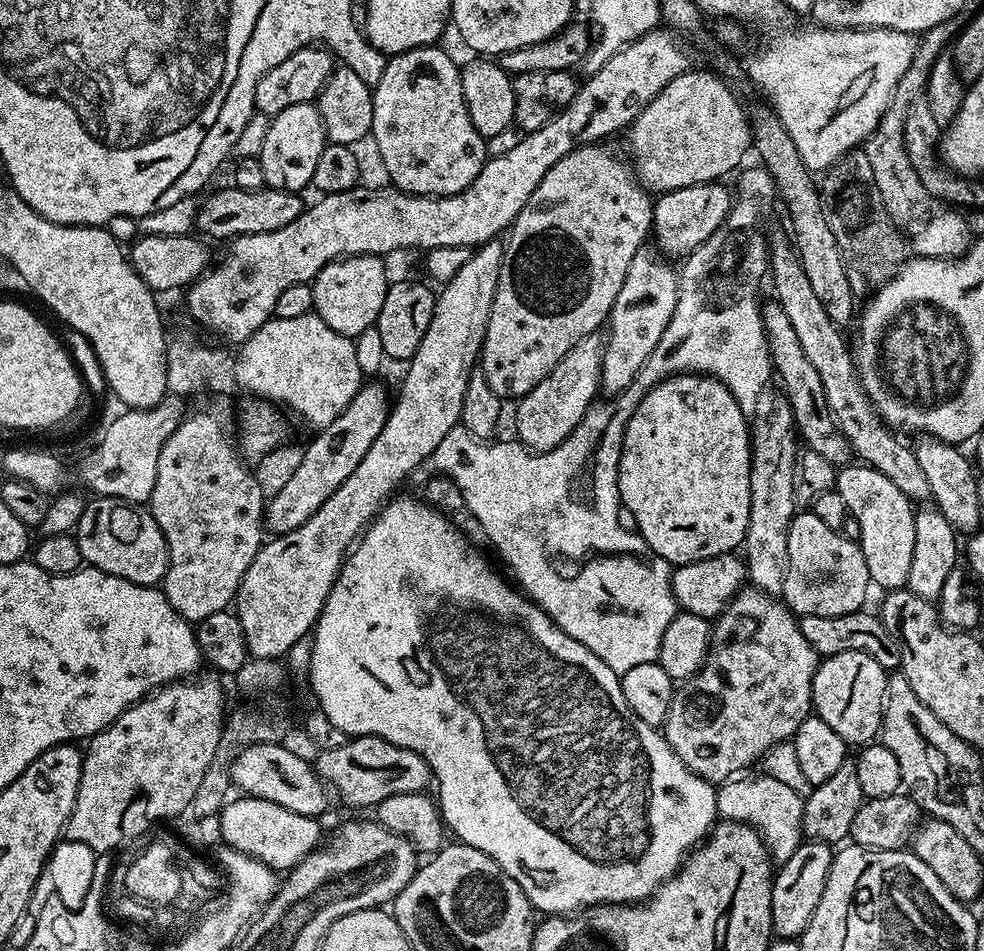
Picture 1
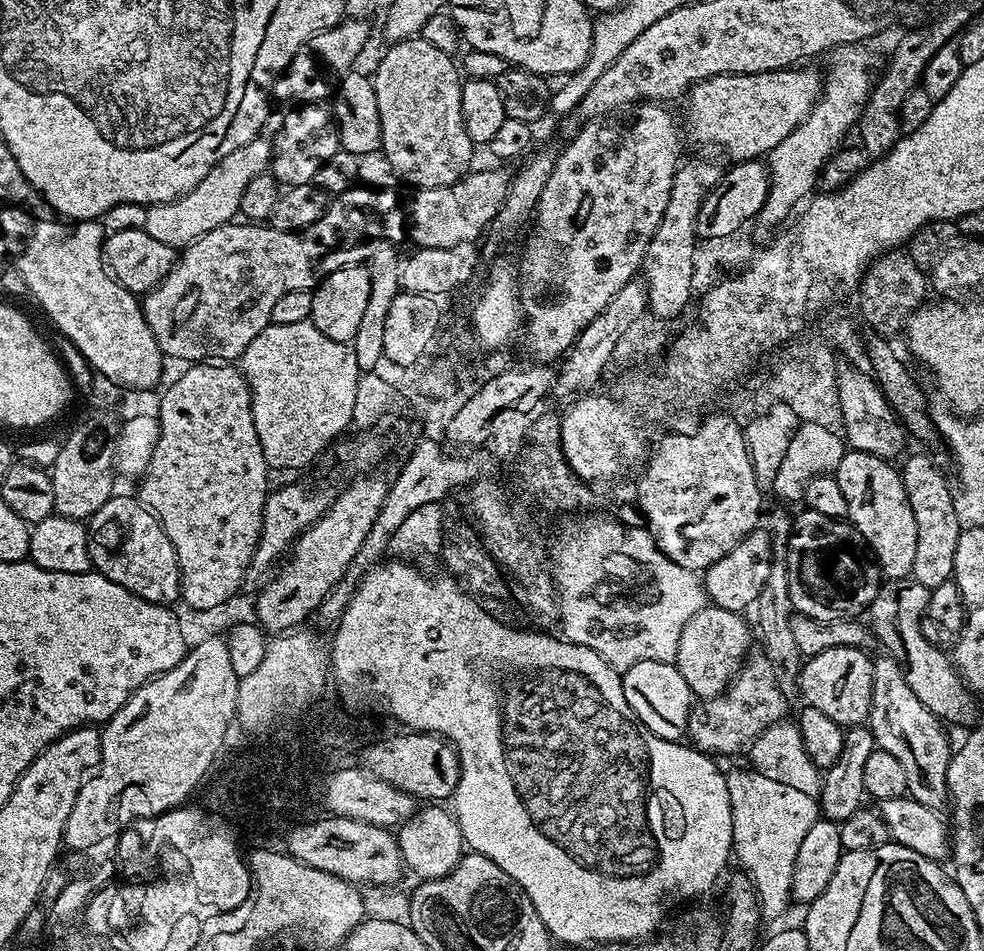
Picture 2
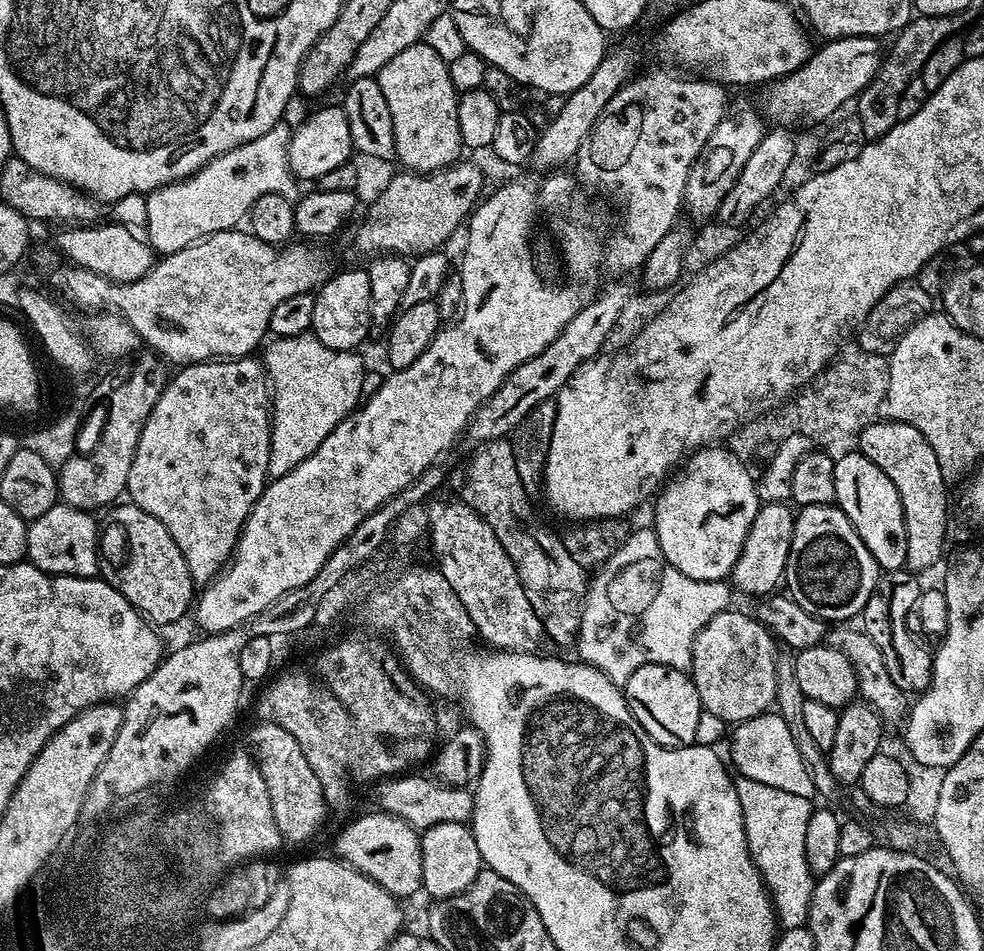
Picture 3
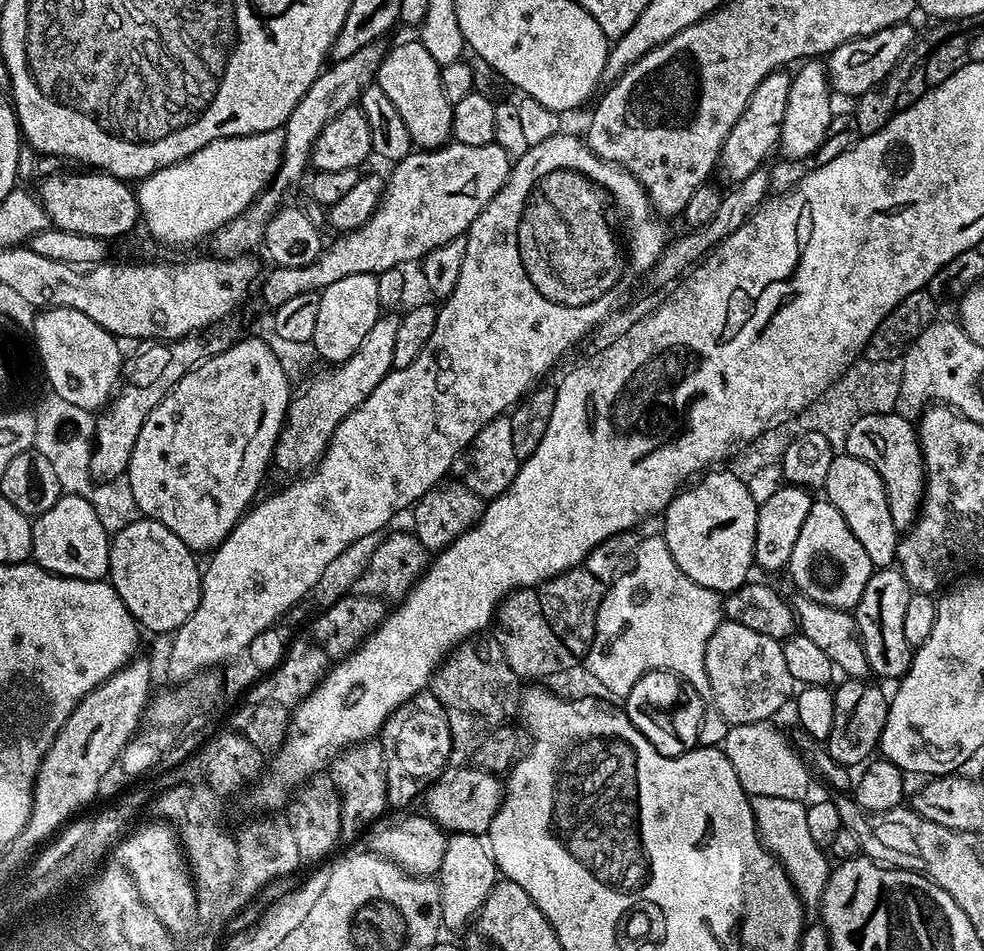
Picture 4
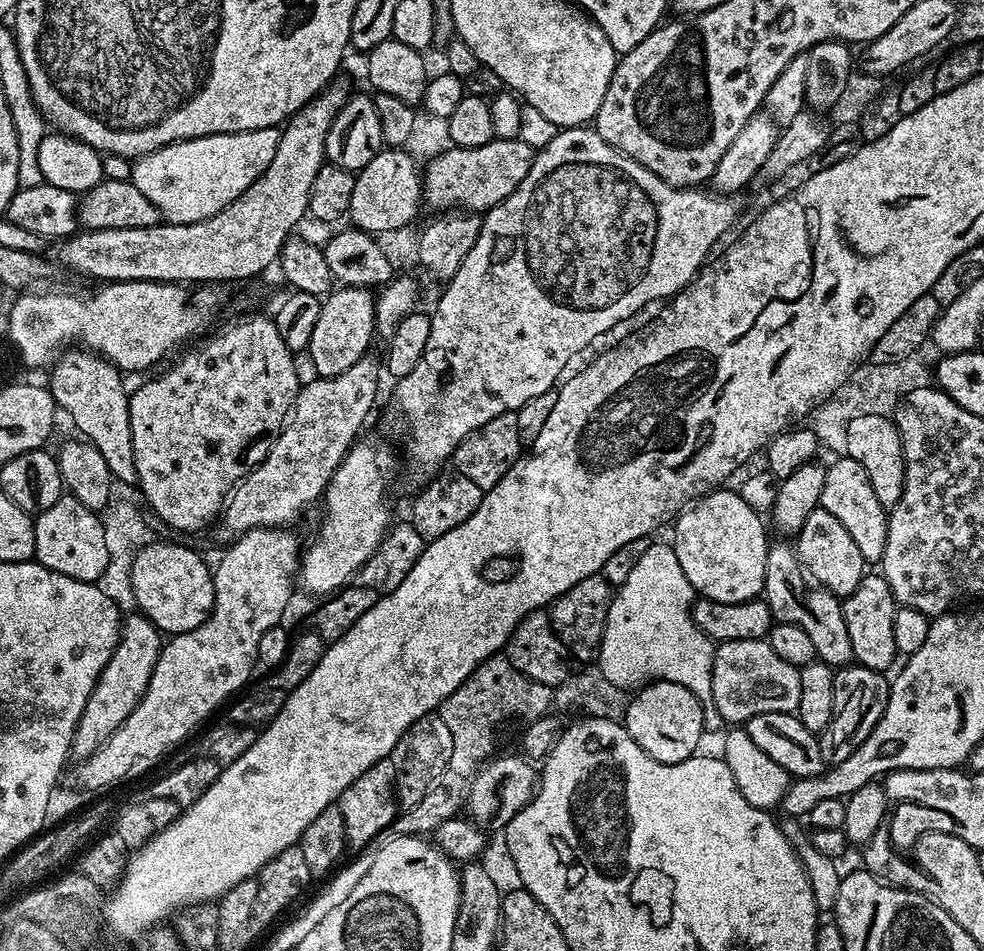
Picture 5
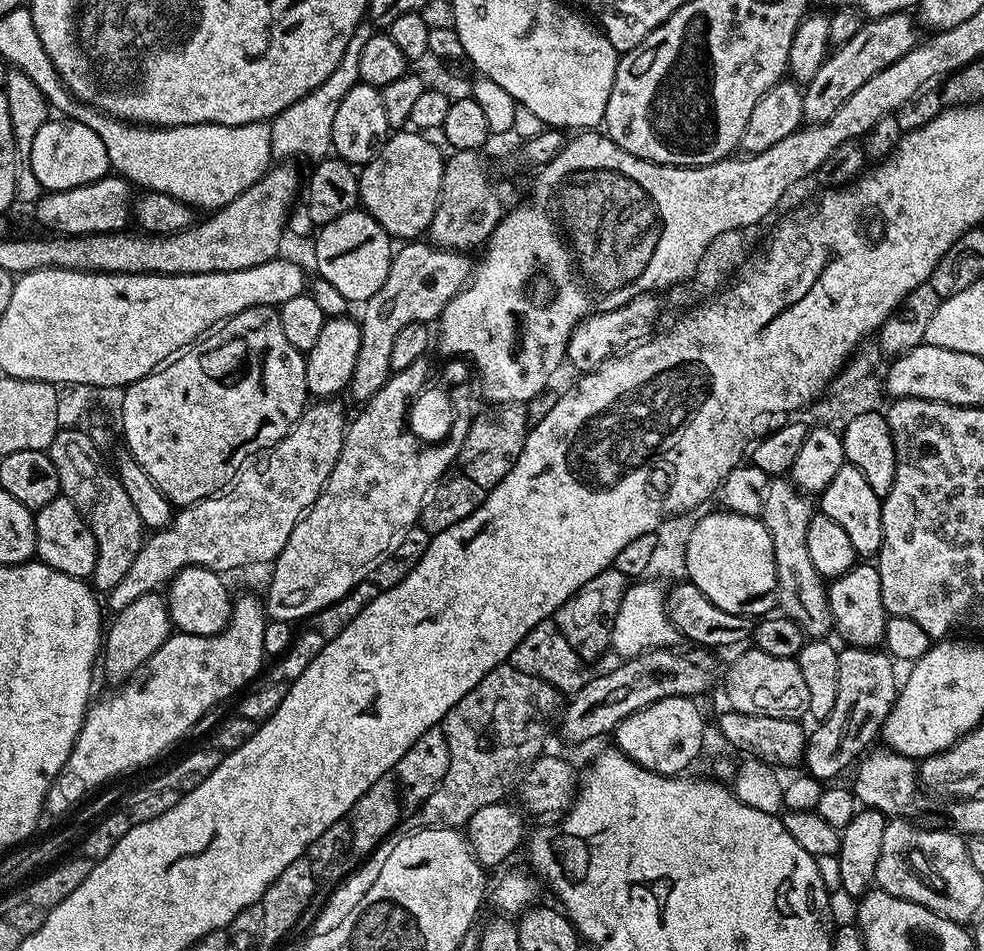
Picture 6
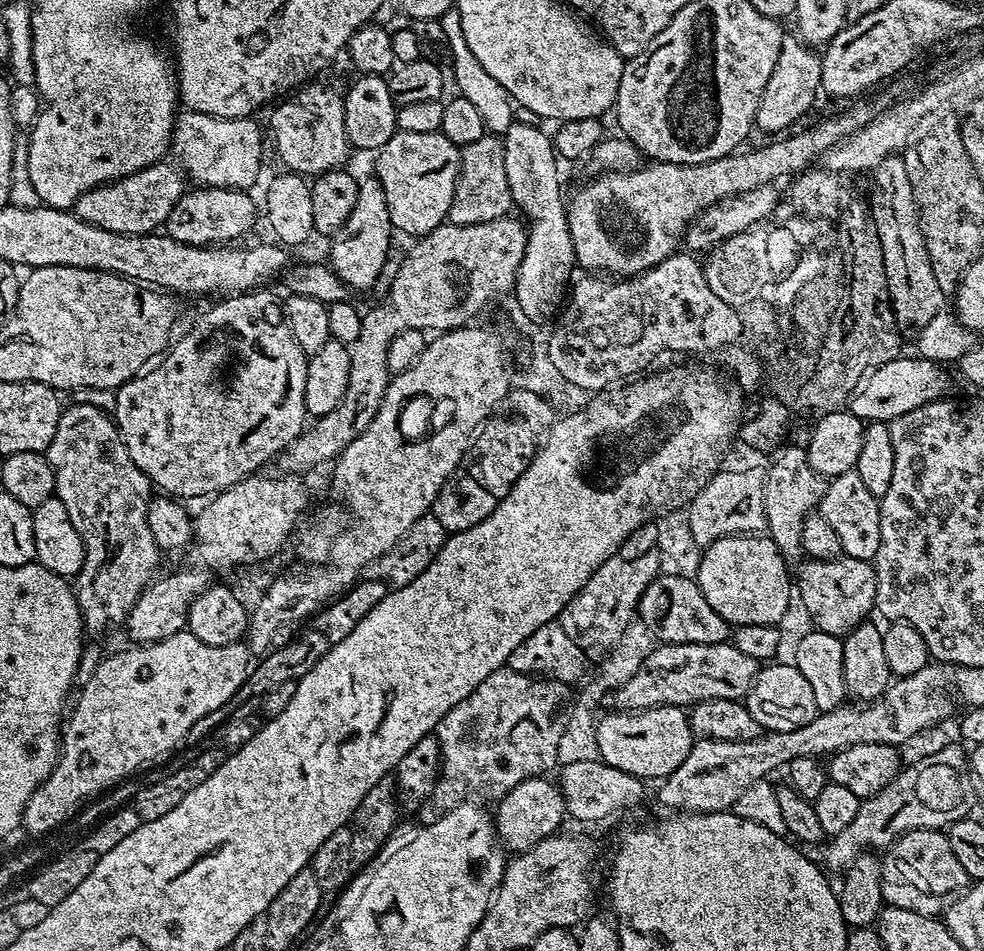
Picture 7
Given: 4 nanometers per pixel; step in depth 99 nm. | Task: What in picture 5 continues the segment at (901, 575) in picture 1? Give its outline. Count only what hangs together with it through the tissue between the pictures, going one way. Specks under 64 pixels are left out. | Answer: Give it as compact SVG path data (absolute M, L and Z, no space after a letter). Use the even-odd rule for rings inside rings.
M847 458L834 460L836 461L832 465L829 463L826 468L826 482L822 486L820 507L834 514L838 522L842 522L842 527L850 534L850 538L854 538L865 562L872 566L879 565L886 550L888 512L882 502L878 502L878 497L874 495L874 486L870 486L870 478L866 478L866 470L862 470L858 462Z

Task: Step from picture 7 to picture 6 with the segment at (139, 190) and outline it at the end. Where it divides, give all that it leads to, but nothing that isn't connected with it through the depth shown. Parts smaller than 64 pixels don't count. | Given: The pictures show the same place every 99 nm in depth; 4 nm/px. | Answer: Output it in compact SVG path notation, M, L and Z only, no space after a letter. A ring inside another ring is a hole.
M110 174L94 183L70 190L48 192L37 200L34 211L37 220L52 232L69 236L119 232L129 227L130 209L134 204L133 185L122 176Z

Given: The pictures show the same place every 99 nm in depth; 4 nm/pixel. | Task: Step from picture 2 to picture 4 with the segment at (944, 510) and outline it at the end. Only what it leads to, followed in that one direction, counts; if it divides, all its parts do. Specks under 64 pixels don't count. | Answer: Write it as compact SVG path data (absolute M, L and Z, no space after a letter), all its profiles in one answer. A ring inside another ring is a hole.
M896 410L888 413L866 414L850 424L843 451L874 466L874 470L878 470L878 478L882 478L886 498L890 502L890 518L894 518L897 532L901 534L907 532L916 523L916 518L920 514L920 504L924 501L924 455L920 449L917 425Z

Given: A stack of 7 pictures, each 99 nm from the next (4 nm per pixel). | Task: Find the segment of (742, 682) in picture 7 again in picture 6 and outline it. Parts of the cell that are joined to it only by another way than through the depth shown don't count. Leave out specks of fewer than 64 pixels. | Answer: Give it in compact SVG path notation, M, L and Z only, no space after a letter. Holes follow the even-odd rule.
M688 646L685 652L676 652L675 647L655 648L653 652L643 652L640 656L625 659L618 670L601 672L593 675L582 690L578 690L571 697L572 700L563 709L564 721L560 724L560 732L568 740L580 744L583 740L592 740L595 736L604 736L615 733L616 727L630 714L658 702L662 698L674 698L675 696L691 696L700 698L700 695L712 684L712 675L716 672L716 664L712 661L713 653L709 649L699 646Z

